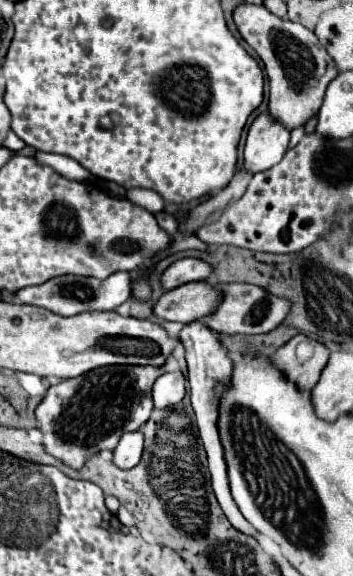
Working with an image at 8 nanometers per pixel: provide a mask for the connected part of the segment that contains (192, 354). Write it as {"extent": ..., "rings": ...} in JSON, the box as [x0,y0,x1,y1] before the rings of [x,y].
{"extent":[179,320,259,538],"rings":[[[195,320],[191,324],[185,324],[179,332],[179,340],[185,348],[185,358],[187,358],[187,364],[189,364],[189,386],[191,386],[191,406],[195,410],[195,416],[197,416],[197,428],[199,428],[199,436],[201,436],[201,442],[205,446],[205,452],[207,452],[207,460],[209,460],[209,472],[211,472],[211,486],[213,486],[213,492],[227,516],[227,520],[231,522],[231,526],[247,536],[253,536],[253,538],[259,538],[257,536],[257,530],[239,514],[239,508],[231,496],[231,490],[229,490],[229,476],[227,476],[227,462],[225,462],[225,456],[223,456],[223,444],[221,444],[221,438],[219,438],[219,428],[217,428],[217,420],[219,420],[219,396],[217,396],[217,386],[223,384],[223,386],[229,386],[231,382],[231,372],[233,372],[233,360],[229,358],[227,350],[221,346],[219,342],[219,336],[213,334],[207,326],[203,326],[203,322]]]}

